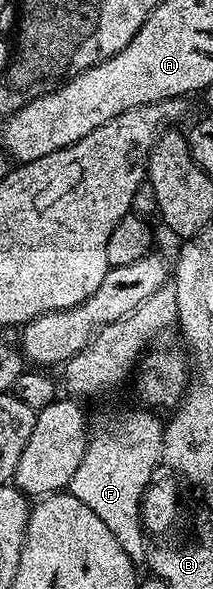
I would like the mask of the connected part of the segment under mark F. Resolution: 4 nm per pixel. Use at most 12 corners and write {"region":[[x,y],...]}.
{"region":[[121,411],[88,436],[67,488],[147,559],[140,505],[160,468],[160,414]]}

